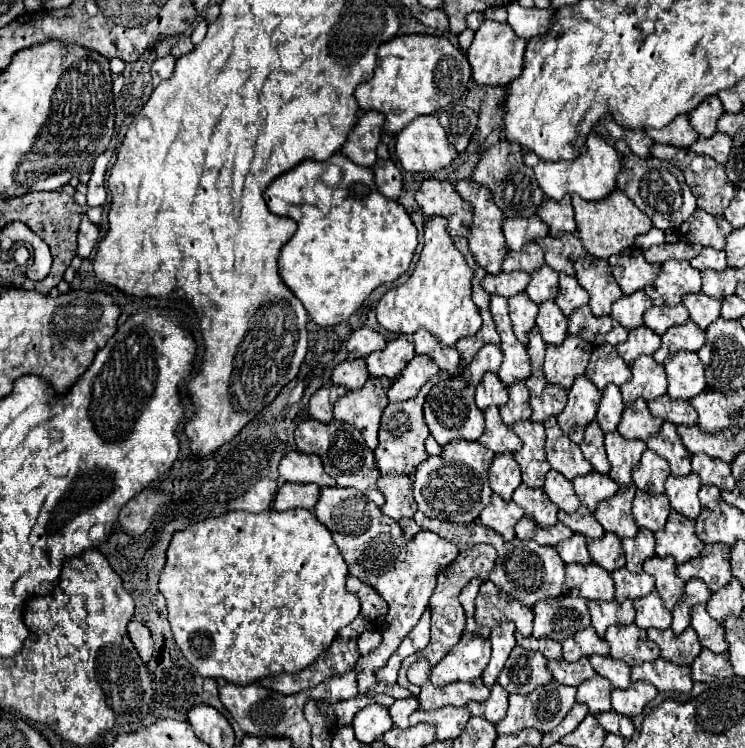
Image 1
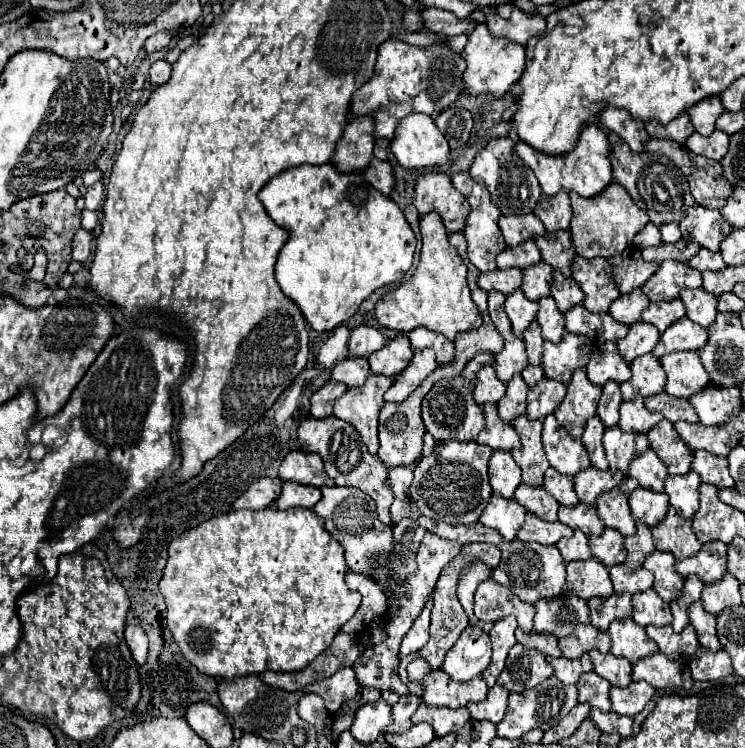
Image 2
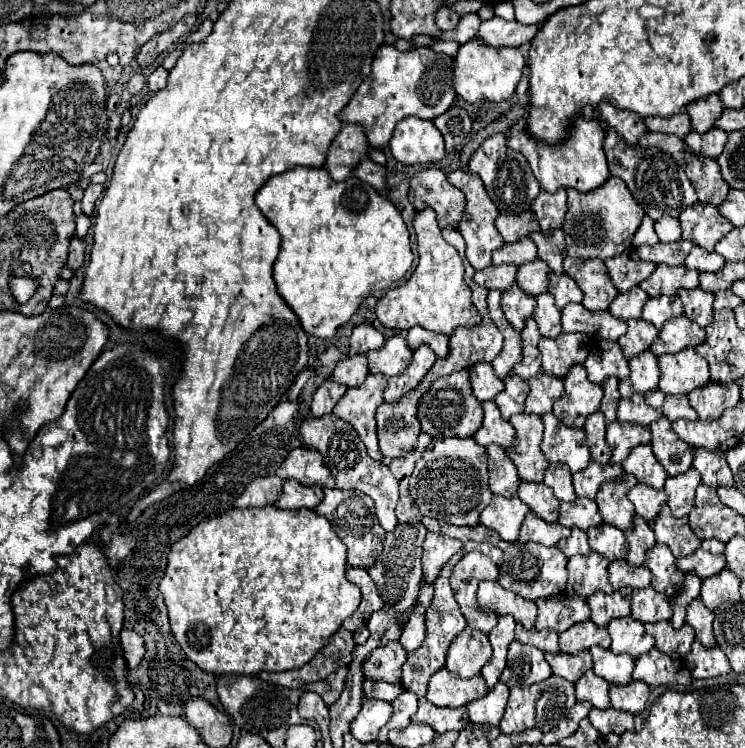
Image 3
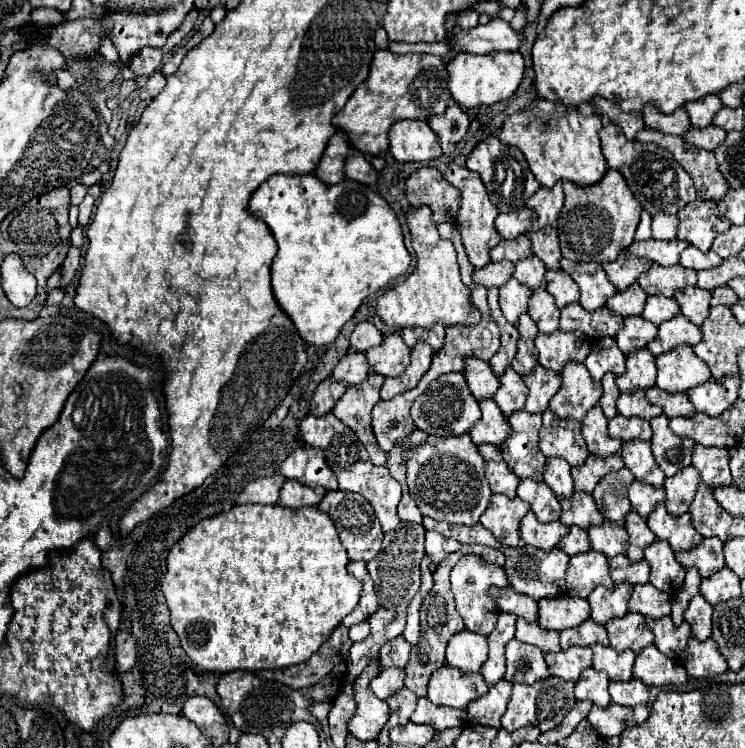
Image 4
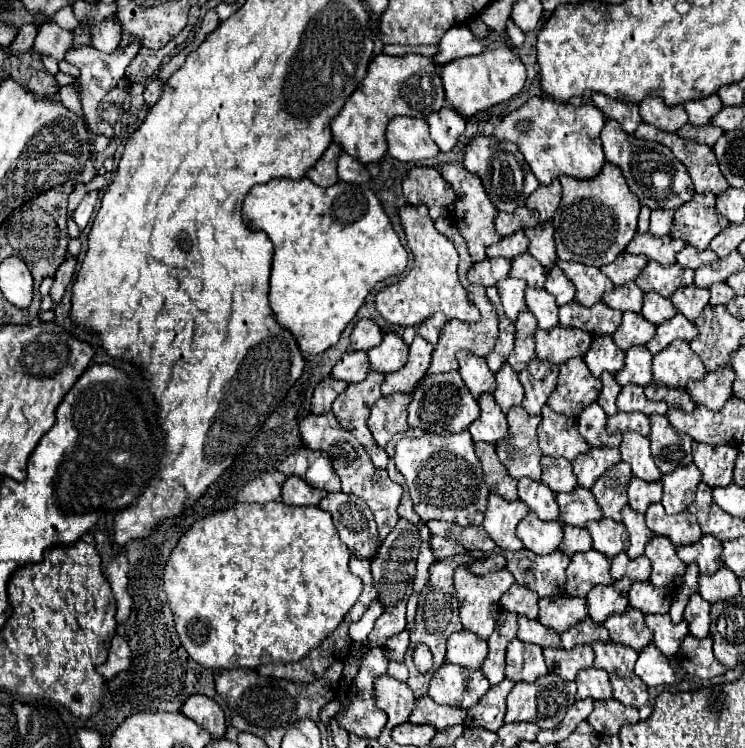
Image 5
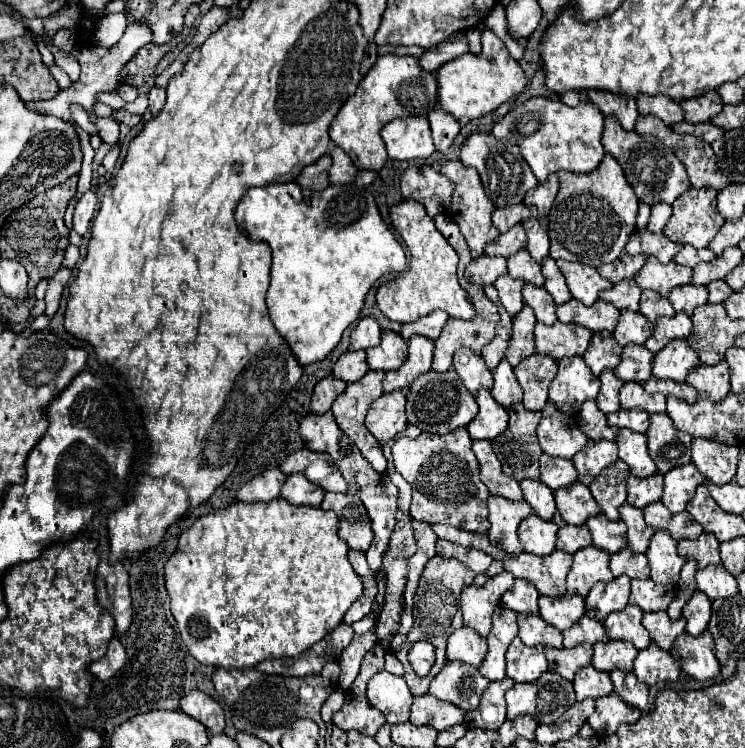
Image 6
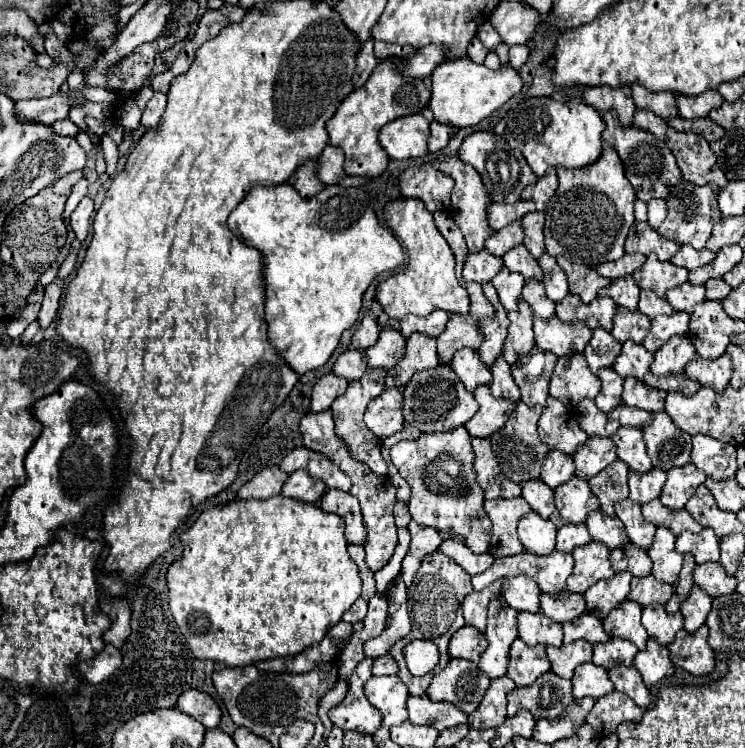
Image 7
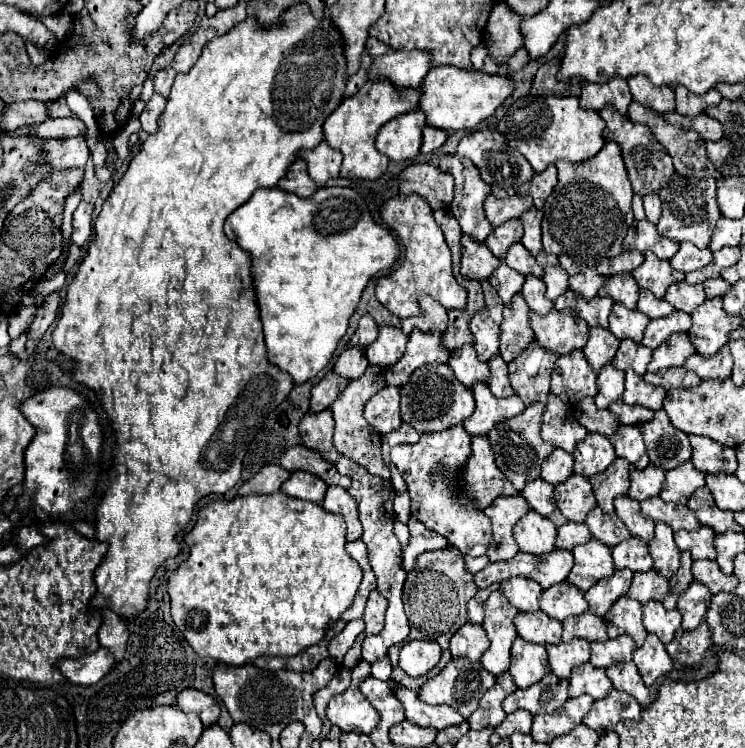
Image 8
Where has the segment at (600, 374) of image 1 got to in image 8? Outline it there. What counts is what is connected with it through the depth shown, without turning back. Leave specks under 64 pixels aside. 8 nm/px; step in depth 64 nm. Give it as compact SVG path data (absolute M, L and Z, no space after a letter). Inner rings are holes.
M594 326L590 328L590 336L588 336L588 342L586 346L582 348L586 360L590 362L590 366L600 372L602 366L610 364L618 352L618 344L620 340L608 330L608 328L600 328L600 326Z

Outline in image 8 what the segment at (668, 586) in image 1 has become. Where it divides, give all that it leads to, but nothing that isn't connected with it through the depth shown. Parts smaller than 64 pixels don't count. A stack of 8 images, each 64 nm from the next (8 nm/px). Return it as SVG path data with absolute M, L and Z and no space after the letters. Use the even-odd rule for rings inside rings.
M656 522L656 536L648 544L650 556L654 560L654 568L664 576L672 578L676 574L676 568L680 566L680 550L674 542L674 532L664 522Z

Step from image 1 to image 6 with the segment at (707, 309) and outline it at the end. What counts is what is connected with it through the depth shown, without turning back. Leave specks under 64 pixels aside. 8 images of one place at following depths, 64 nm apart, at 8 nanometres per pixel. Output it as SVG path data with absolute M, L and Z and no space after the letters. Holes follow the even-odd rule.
M686 284L686 286L674 288L668 294L668 300L676 312L686 312L688 316L692 316L696 306L702 306L708 302L708 292L706 292L706 286Z

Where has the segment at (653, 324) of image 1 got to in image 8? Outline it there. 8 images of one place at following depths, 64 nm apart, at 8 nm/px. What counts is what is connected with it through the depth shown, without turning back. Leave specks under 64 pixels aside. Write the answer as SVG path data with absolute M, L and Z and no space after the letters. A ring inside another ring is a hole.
M640 290L638 310L644 312L646 316L650 316L650 318L664 318L664 316L674 312L674 308L666 300L660 300L660 298L652 296L650 292L644 292L644 290Z

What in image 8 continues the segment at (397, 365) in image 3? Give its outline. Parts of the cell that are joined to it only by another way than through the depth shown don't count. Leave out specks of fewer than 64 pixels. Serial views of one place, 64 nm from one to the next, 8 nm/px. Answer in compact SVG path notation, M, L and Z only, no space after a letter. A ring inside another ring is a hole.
M382 326L374 344L366 348L366 358L370 364L376 364L376 366L396 364L396 360L400 360L400 356L406 352L406 342L408 342L408 336L404 336L400 328Z

